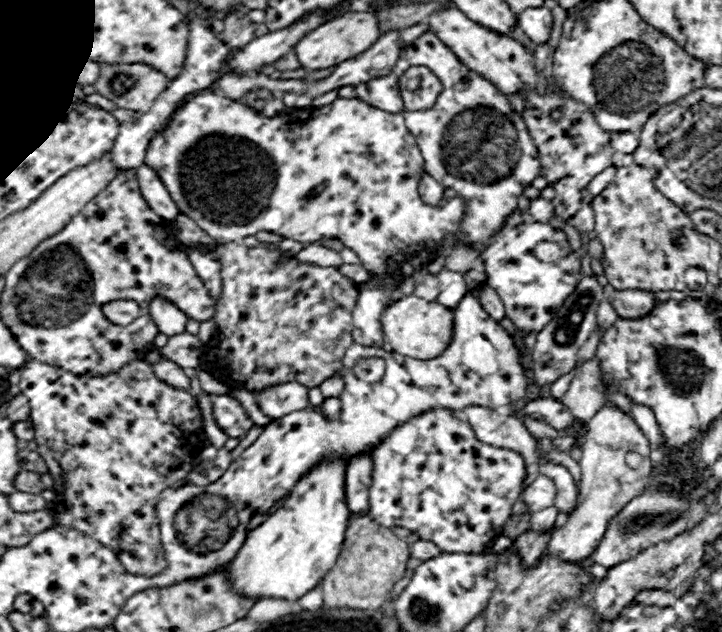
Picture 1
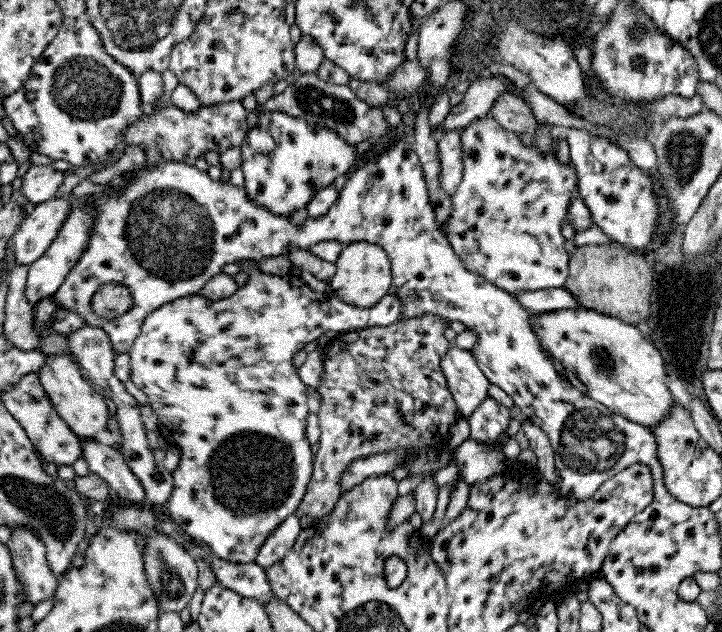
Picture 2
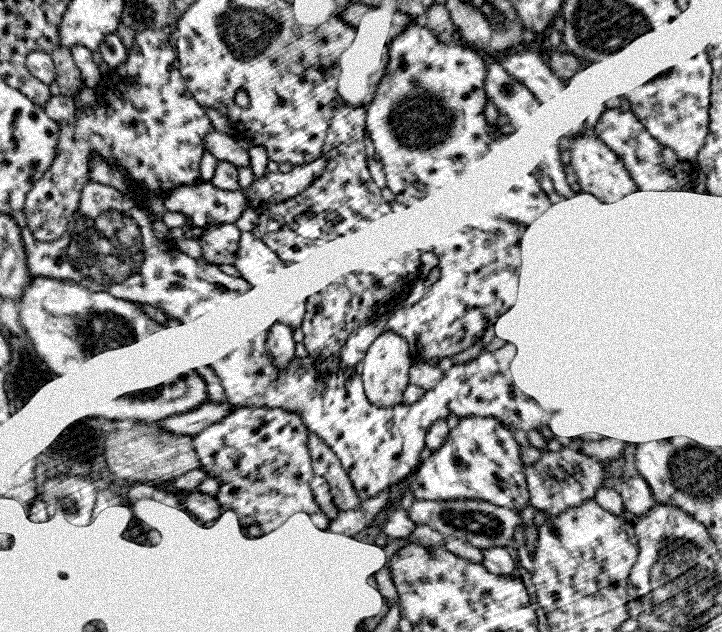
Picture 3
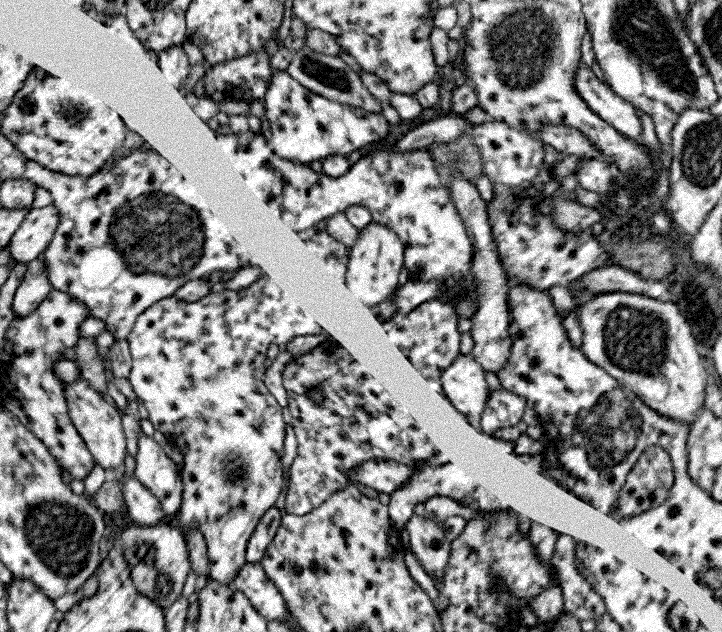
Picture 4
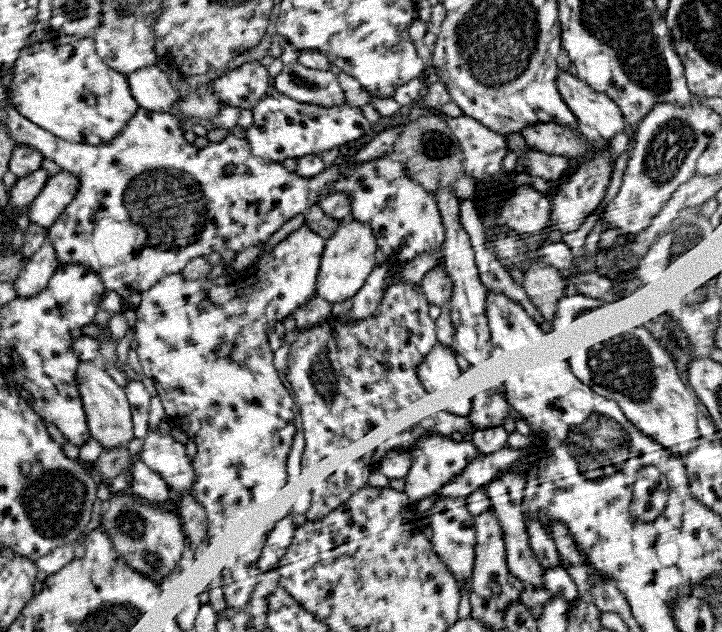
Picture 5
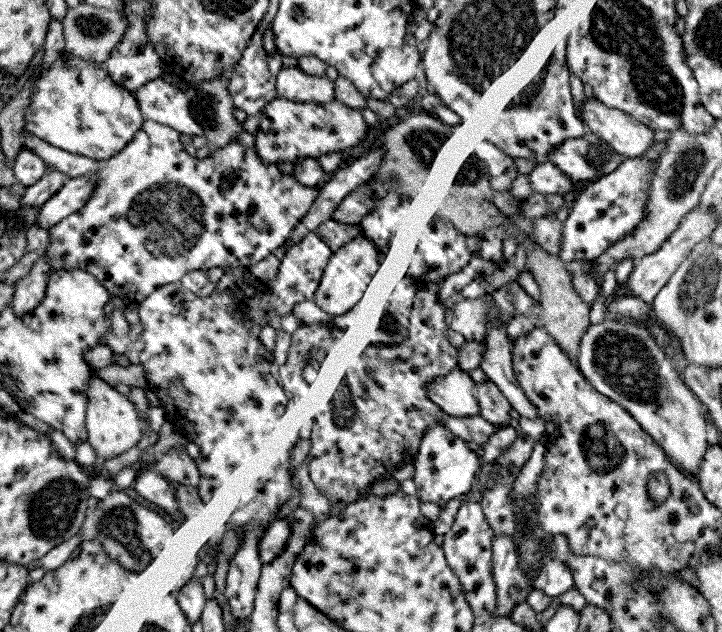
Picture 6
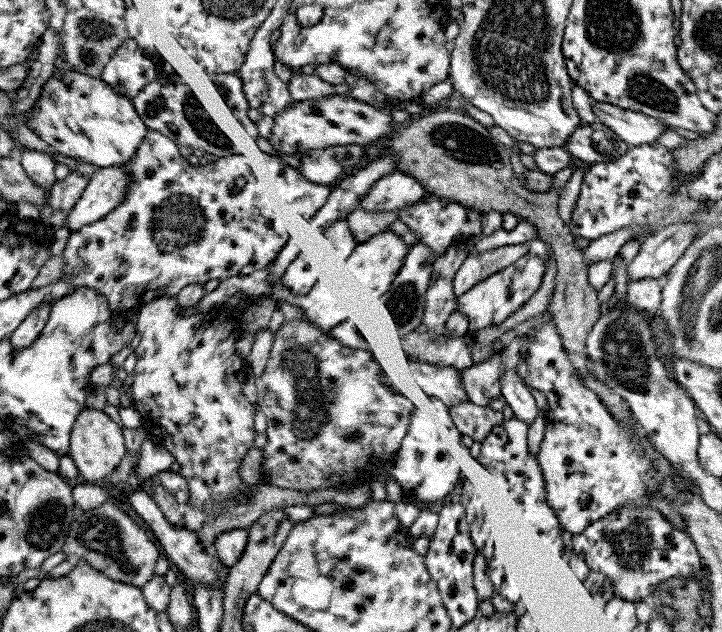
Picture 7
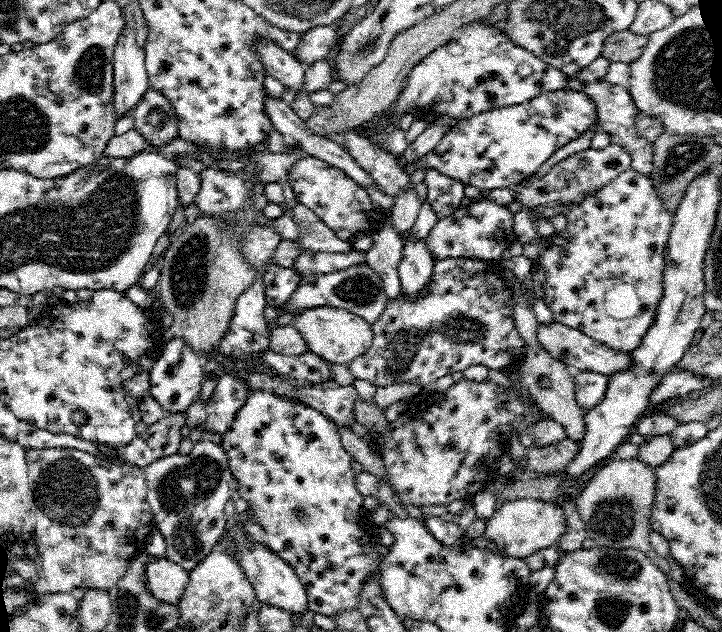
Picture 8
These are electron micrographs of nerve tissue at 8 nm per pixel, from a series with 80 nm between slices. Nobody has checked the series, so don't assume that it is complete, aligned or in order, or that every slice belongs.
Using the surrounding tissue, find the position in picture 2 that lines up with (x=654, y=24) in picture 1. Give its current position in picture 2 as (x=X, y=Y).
(x=26, y=70)

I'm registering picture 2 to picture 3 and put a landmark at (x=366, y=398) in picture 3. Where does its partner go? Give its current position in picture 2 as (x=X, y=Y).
(x=388, y=258)

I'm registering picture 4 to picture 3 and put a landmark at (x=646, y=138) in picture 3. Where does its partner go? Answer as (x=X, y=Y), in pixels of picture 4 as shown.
(x=48, y=440)

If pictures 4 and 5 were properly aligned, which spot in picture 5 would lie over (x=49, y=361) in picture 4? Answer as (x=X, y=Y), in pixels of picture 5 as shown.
(x=57, y=336)

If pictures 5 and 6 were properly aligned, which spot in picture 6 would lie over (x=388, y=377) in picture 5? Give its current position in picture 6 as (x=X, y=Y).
(x=407, y=394)

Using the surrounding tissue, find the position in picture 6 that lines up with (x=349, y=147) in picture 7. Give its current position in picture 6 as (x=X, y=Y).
(x=329, y=149)

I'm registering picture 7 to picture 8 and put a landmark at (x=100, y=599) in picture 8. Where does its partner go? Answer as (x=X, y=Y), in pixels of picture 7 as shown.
(x=118, y=10)

